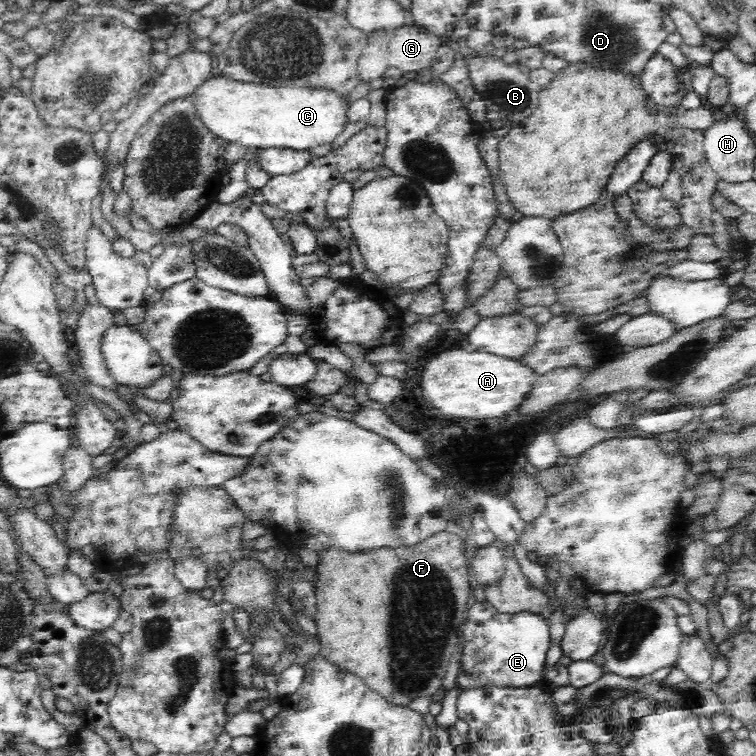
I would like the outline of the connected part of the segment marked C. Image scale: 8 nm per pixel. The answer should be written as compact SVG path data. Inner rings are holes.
M218 72L202 82L192 97L206 128L229 143L242 144L253 151L274 148L310 152L318 146L332 145L350 122L348 96L330 89L243 84Z

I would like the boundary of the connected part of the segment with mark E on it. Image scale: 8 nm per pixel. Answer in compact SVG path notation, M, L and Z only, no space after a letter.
M471 601L462 630L463 655L456 688L500 686L518 689L543 684L544 661L552 646L549 624L544 618L529 612L502 614L488 601Z

